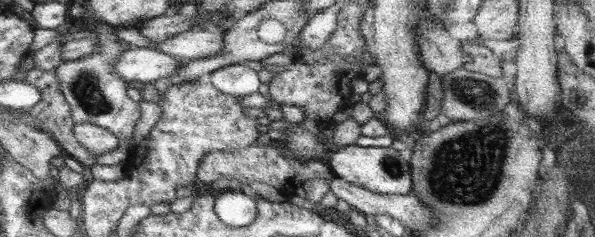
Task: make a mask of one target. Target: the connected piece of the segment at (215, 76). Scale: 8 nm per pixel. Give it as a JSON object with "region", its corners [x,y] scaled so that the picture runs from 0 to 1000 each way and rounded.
{"region":[[[392,270],[370,287],[348,329],[366,380],[380,401],[407,414],[417,397],[430,397],[440,363],[434,300],[410,270]]]}

